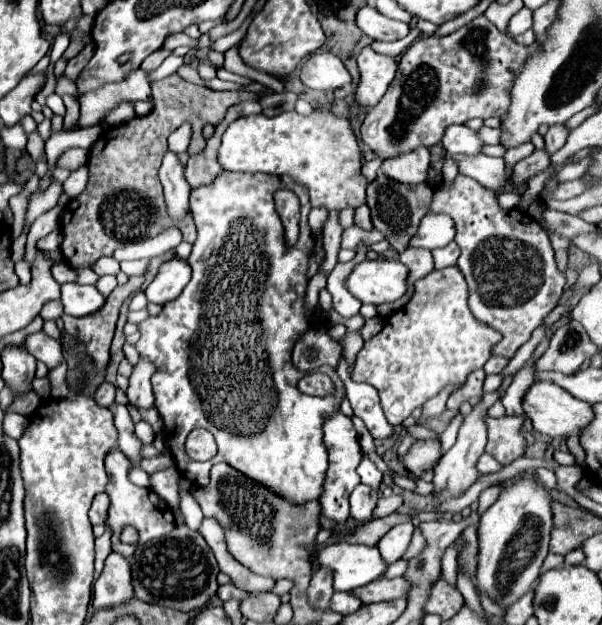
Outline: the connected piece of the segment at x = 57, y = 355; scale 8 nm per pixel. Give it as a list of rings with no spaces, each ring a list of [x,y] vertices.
[[[35,332],[31,336],[27,336],[25,340],[27,352],[31,356],[35,356],[37,360],[41,360],[49,370],[53,370],[55,366],[59,366],[63,362],[63,354],[61,354],[61,342],[49,338],[43,332]]]

